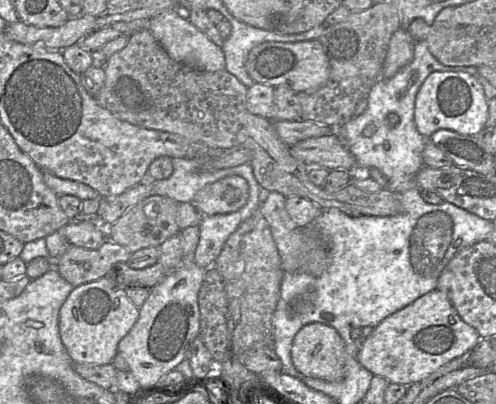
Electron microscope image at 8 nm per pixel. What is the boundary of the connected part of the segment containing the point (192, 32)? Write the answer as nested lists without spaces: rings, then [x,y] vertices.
[[[174,8],[162,11],[152,17],[149,31],[174,61],[201,71],[225,70],[226,61],[222,49],[188,19],[180,17]]]

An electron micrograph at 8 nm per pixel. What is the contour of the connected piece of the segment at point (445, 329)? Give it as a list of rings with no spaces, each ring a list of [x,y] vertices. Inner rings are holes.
[[[434,289],[373,327],[358,349],[357,360],[373,375],[409,386],[470,351],[480,339],[477,331],[459,317],[446,294]]]

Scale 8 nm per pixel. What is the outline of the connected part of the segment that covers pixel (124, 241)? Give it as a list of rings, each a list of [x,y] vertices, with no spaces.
[[[160,195],[150,196],[127,210],[115,223],[107,227],[107,237],[127,248],[131,254],[148,247],[159,247],[181,231],[177,224],[178,202]]]

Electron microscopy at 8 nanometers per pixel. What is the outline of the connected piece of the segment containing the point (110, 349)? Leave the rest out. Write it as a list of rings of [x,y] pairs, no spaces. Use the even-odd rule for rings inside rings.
[[[108,276],[73,288],[59,311],[59,333],[62,343],[75,363],[105,365],[118,353],[119,342],[128,334],[139,317],[139,309],[126,294],[125,287],[118,287]]]

